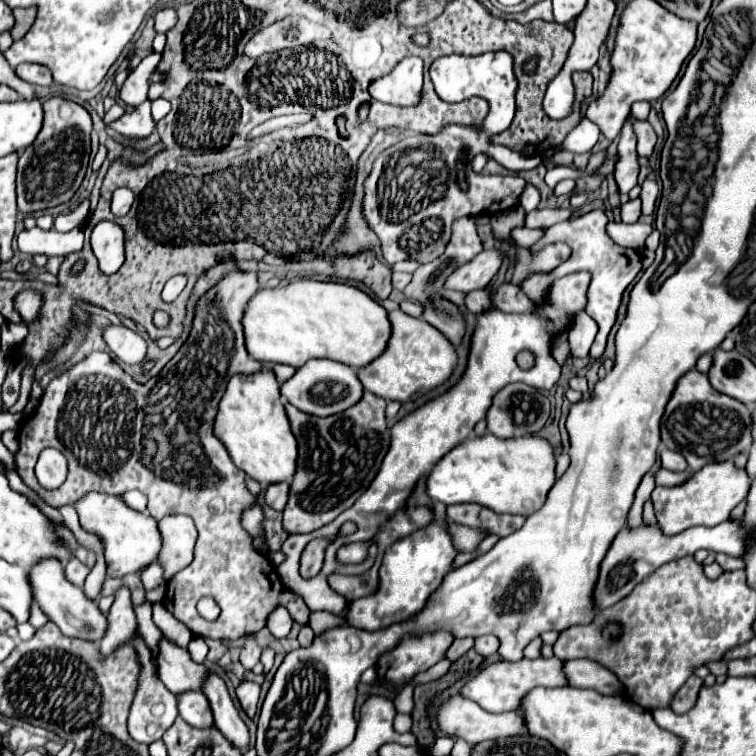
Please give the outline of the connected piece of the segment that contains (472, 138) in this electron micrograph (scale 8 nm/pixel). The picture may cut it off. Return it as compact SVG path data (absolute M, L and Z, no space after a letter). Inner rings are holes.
M448 125L436 135L416 135L400 139L400 143L382 151L372 165L368 179L364 181L362 215L368 227L378 235L384 261L388 265L410 259L418 263L430 263L442 255L452 221L464 215L492 215L518 205L526 181L514 177L478 175L472 171L472 157L478 153L490 153L510 171L534 169L542 163L541 157L520 155L517 151L492 143L492 137L484 127ZM438 219L440 229L426 229L424 221Z

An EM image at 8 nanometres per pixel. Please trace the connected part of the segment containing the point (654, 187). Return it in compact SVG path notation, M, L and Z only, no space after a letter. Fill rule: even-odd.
M646 179L646 181L642 183L640 201L642 201L642 213L644 213L644 215L652 215L658 193L660 193L660 189L658 189L658 183L656 183L654 179Z

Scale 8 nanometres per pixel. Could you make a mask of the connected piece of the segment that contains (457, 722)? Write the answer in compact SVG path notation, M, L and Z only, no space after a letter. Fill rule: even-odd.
M452 695L450 699L446 699L438 705L436 723L444 735L454 737L454 739L464 739L468 745L476 745L486 739L498 739L498 737L508 737L508 735L520 735L520 733L526 735L524 719L516 711L488 713L478 703L472 703L470 699L460 697L460 695Z

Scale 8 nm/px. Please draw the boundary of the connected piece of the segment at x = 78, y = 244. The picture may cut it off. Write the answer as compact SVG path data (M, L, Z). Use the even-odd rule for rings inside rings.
M82 227L72 229L70 233L58 233L58 231L44 231L44 229L30 229L22 231L18 235L18 249L28 255L68 255L82 249L84 243L84 231Z

